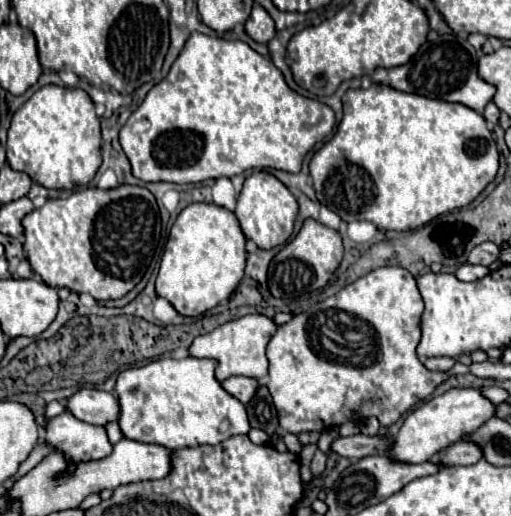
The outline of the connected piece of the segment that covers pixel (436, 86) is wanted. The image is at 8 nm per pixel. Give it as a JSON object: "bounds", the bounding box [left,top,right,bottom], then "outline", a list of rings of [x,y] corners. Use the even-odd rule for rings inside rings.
{"bounds":[371,35,495,113],"outline":[[[445,35],[439,43],[425,43],[417,51],[417,55],[407,65],[399,65],[393,69],[377,69],[371,75],[373,83],[389,85],[397,91],[417,93],[431,99],[453,101],[471,107],[477,113],[483,113],[485,105],[493,99],[495,87],[479,79],[477,75],[477,53],[467,41],[459,41],[455,35]]]}

